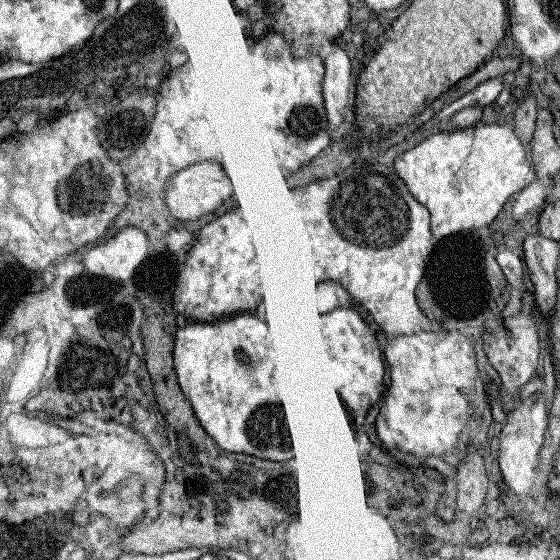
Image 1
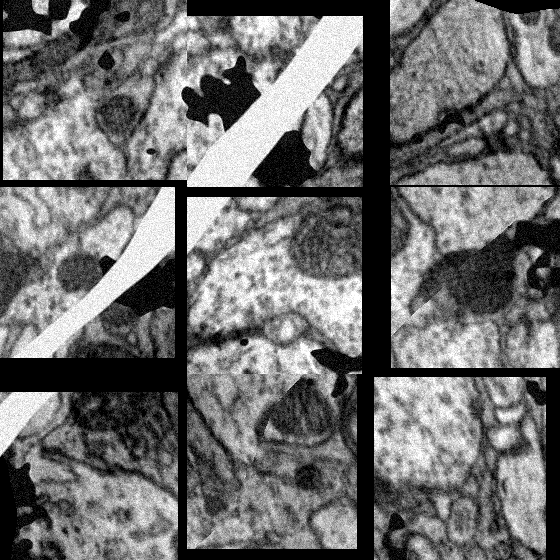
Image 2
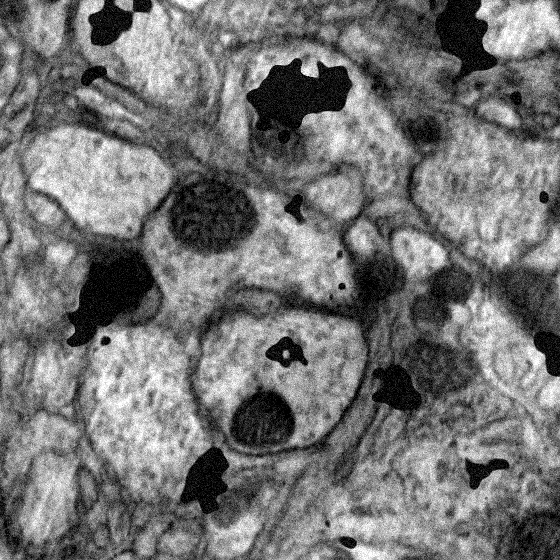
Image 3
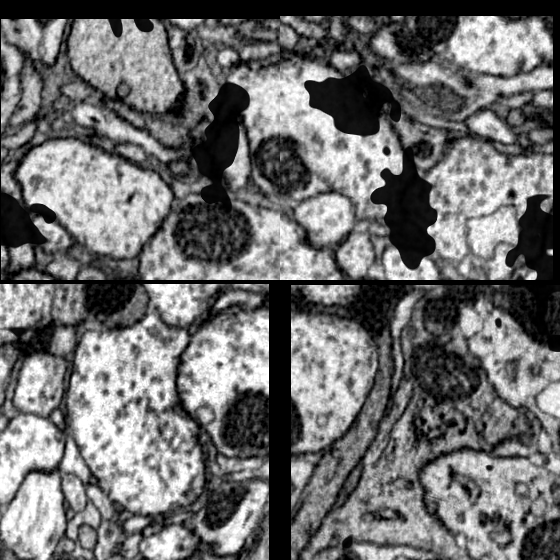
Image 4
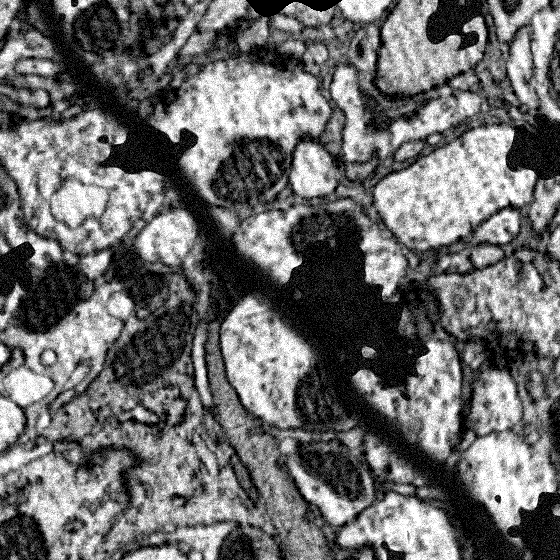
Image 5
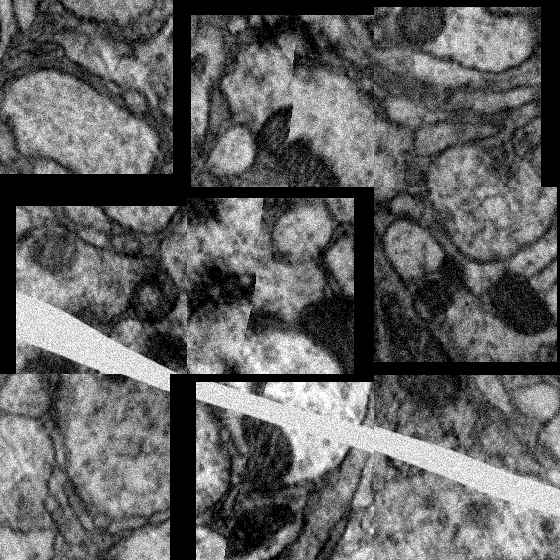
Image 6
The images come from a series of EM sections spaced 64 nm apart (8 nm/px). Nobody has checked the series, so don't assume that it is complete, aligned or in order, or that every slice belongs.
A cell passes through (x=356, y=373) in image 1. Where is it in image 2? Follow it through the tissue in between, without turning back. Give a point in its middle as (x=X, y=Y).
(x=262, y=391)

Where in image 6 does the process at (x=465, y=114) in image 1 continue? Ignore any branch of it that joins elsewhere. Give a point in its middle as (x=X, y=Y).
(x=137, y=102)

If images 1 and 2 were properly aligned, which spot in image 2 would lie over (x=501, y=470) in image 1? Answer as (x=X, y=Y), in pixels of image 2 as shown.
(x=498, y=493)

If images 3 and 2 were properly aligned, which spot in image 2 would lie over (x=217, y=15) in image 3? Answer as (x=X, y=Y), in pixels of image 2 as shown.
(x=307, y=27)

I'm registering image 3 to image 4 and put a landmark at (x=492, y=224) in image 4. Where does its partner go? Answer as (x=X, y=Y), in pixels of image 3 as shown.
(x=499, y=208)

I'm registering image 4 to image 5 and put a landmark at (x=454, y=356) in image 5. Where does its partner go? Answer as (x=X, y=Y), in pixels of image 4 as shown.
(x=79, y=347)

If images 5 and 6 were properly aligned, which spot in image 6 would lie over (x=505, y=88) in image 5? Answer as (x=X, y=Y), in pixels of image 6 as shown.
(x=39, y=35)

